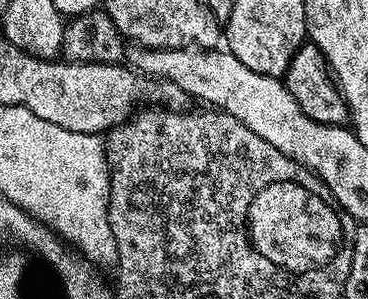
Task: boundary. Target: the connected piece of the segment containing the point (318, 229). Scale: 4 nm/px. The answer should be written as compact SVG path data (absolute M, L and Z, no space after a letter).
M284 183L284 187L268 187L256 203L251 203L247 223L256 223L260 231L248 231L248 237L256 251L278 266L288 263L288 267L312 267L312 263L324 263L324 259L336 251L336 239L340 239L340 224L336 221L337 218L320 199L312 199L308 191L300 191L300 187L288 187L288 183Z

